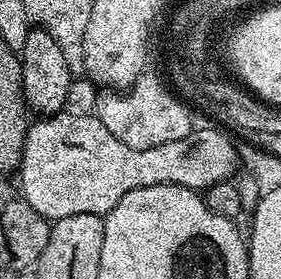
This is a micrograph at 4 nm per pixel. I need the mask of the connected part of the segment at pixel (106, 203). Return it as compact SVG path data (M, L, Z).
M67 113L43 116L35 120L39 122L32 121L28 125L23 159L17 171L23 198L52 223L65 216L106 216L121 196L142 186L177 184L206 192L213 184L228 181L239 166L234 144L219 128L195 128L185 140L173 140L173 144L157 144L157 148L142 150L121 144L121 140L90 113Z

